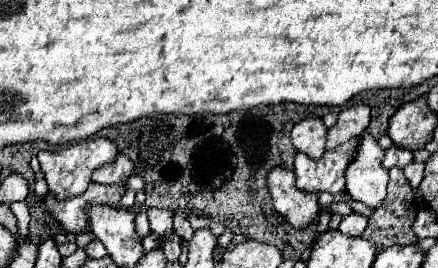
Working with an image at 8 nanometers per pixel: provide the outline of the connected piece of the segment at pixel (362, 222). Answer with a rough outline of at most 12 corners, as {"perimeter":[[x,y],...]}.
{"perimeter":[[357,212],[343,216],[339,232],[361,236],[367,218]]}

